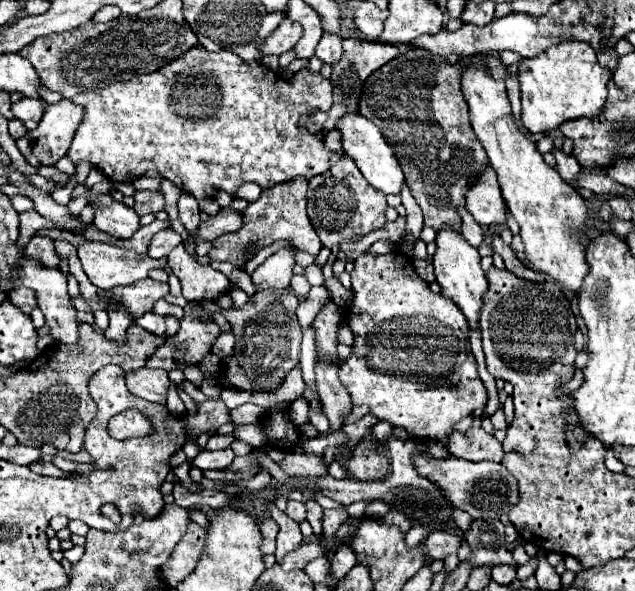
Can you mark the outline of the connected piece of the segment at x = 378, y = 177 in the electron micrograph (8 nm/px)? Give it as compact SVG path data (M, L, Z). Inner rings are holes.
M349 112L347 116L343 116L343 120L339 120L339 124L335 124L333 130L337 130L341 134L343 154L347 154L355 160L357 168L361 170L361 174L367 178L367 182L373 188L379 188L385 194L399 194L401 192L401 186L405 184L403 170L401 170L393 150L385 142L383 134L379 132L379 128L371 120L367 120L365 116L357 114L357 112Z

